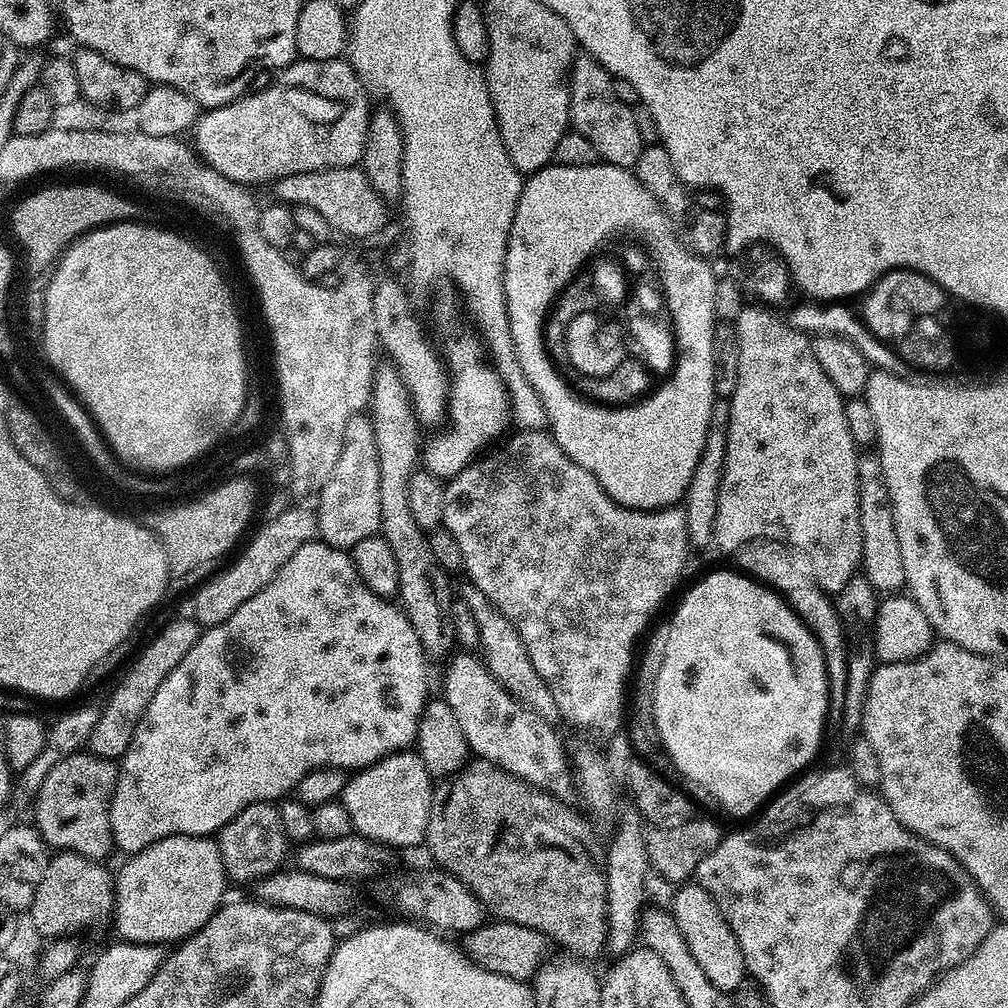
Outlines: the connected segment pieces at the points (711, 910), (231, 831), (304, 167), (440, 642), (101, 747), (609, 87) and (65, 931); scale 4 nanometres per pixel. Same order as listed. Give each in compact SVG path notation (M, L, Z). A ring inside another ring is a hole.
M685 882L673 892L676 893L672 896L670 911L678 930L682 930L682 938L686 938L686 946L690 946L690 954L694 954L706 978L710 978L710 982L714 982L718 990L732 994L746 981L748 967L744 961L742 946L738 946L734 930L730 930L722 910L718 910L718 902L714 902L707 890L695 882Z
M260 801L246 806L232 821L218 832L218 843L224 874L229 881L236 884L252 884L271 876L284 860L290 848L290 841L283 832L283 822L279 818L279 810L275 803Z
M341 58L338 60L305 60L297 59L295 62L288 65L279 73L280 76L273 82L269 88L264 88L261 92L257 90L249 91L247 94L240 96L237 100L232 100L228 104L223 104L221 108L207 109L196 121L194 129L194 148L204 163L210 165L214 170L218 170L218 174L226 174L226 178L230 178L234 182L245 186L257 186L256 184L264 184L275 182L290 174L302 174L303 172L313 172L319 168L350 168L359 165L364 158L364 147L368 141L368 121L370 119L370 107L368 108L368 100L370 101L370 93L364 87L364 83L360 80L360 75L352 69L351 63L347 59ZM292 92L296 92L296 96L300 100L308 100L312 96L312 92L316 92L316 116L311 116L310 113L304 112L304 108L300 104L296 104L296 100L292 97Z
M391 362L377 363L376 371L372 373L370 415L374 442L378 442L376 489L382 505L379 535L390 542L390 550L394 550L394 558L398 561L398 604L408 615L425 653L429 657L447 657L457 647L452 621L454 588L448 585L449 573L436 561L434 554L430 554L427 535L418 522L414 522L414 513L410 511L410 478L418 471L422 460L422 425L412 409L406 382Z
M195 619L172 620L144 649L140 652L140 657L128 668L128 673L116 684L116 689L108 696L108 701L100 708L98 722L94 722L94 730L90 730L86 748L94 756L101 756L107 760L119 761L120 757L126 754L130 746L130 738L134 738L134 730L146 714L146 706L150 706L150 698L154 698L154 693L158 691L158 686L190 654L190 646L198 642L202 631L201 625Z
M577 55L572 61L568 82L570 94L570 128L582 134L598 150L600 160L619 168L635 169L638 154L646 147L642 134L638 134L638 122L634 118L634 107L622 102L614 91L614 77L592 56Z
M57 851L49 859L46 874L34 890L34 902L26 910L32 919L32 928L47 938L72 938L75 932L84 932L95 924L109 923L116 903L116 885L107 863L91 860L82 854Z

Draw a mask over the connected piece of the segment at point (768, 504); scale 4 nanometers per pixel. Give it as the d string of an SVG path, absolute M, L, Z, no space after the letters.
M745 306L742 314L734 322L738 338L738 386L734 386L731 396L730 426L726 438L726 466L722 474L722 482L718 490L718 514L714 514L715 547L720 547L728 554L735 554L741 546L751 540L780 540L792 548L802 550L810 558L810 566L814 566L814 578L818 586L829 594L838 594L861 571L862 558L862 522L858 518L858 445L851 437L850 427L846 424L845 397L826 378L826 370L818 366L818 358L814 358L812 341L801 329L788 324L780 316L775 316L768 306Z

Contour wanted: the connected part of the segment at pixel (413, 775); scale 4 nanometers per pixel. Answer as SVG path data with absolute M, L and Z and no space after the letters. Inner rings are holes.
M405 750L384 756L369 768L353 771L348 777L339 801L346 806L353 829L359 835L374 840L377 844L383 844L389 849L416 848L419 844L421 847L425 843L428 834L433 787L434 777L428 773L428 767L422 762L420 753L415 750Z

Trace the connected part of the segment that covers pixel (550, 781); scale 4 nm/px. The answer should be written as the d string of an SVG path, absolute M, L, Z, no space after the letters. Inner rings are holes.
M460 650L448 662L448 669L444 672L442 698L458 717L469 749L479 759L494 762L522 782L541 788L559 800L571 801L572 792L574 796L574 769L569 753L564 753L564 744L556 733L557 729L528 705L515 700L492 677L479 655Z

